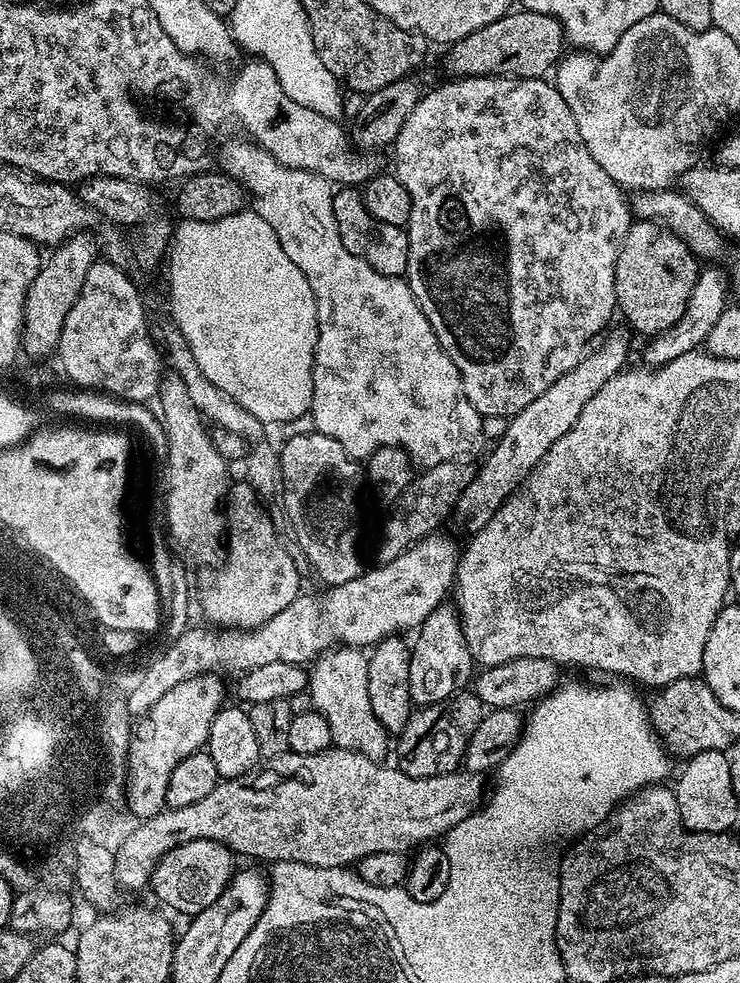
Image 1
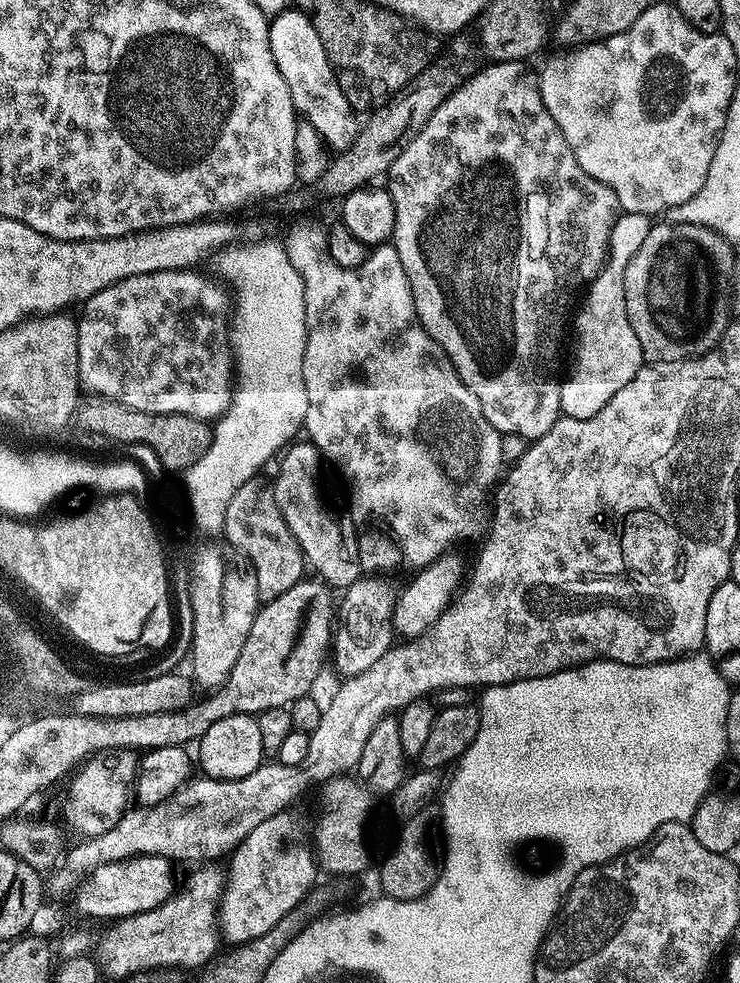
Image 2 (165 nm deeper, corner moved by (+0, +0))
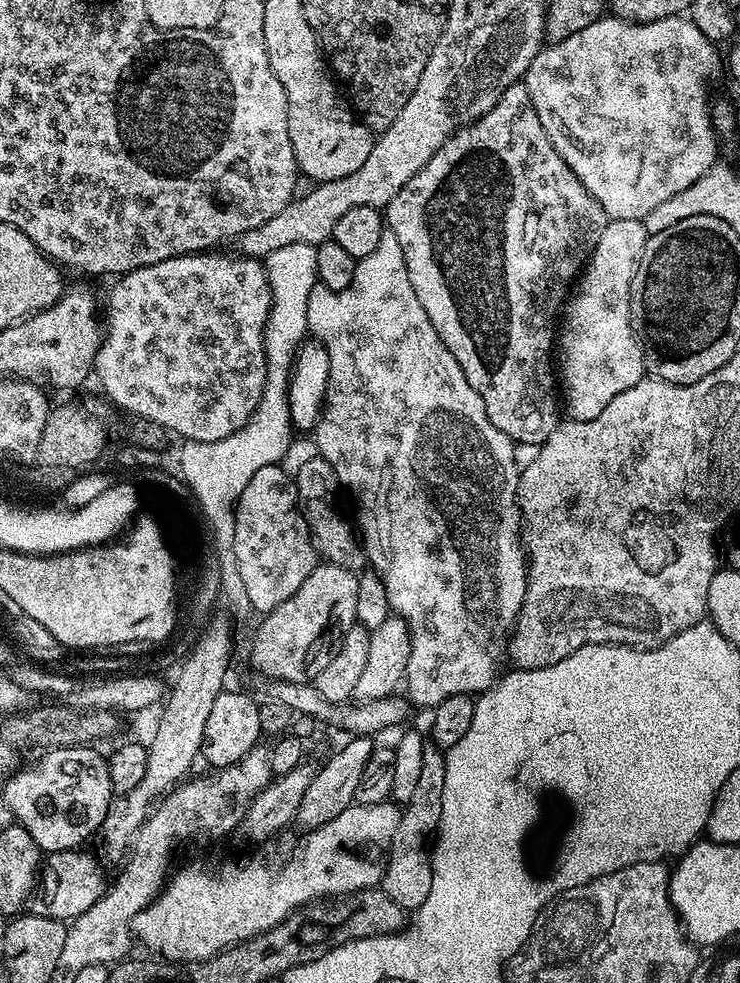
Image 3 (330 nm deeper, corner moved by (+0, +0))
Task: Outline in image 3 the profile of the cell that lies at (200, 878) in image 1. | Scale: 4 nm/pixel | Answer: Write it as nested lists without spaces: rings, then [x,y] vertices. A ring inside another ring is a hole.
[[[84,850],[49,852],[43,857],[38,872],[38,891],[30,908],[35,915],[71,922],[86,914],[86,910],[90,910],[90,906],[94,906],[94,902],[98,902],[105,891],[104,872],[99,862],[87,856]]]

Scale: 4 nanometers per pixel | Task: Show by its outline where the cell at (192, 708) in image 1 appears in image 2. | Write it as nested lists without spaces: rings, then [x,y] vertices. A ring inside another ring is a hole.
[[[107,748],[87,757],[71,777],[68,805],[64,808],[73,830],[81,832],[81,837],[89,838],[104,834],[123,818],[124,813],[129,811],[130,801],[134,796],[137,767],[138,756],[132,750]]]

